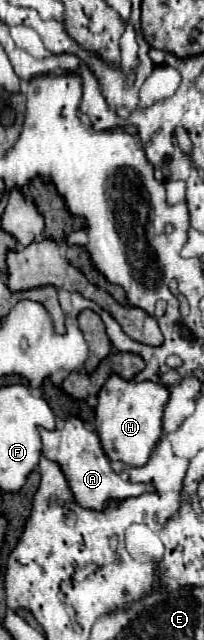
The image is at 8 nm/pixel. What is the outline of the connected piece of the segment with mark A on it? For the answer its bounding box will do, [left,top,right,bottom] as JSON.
[41,416,151,508]

